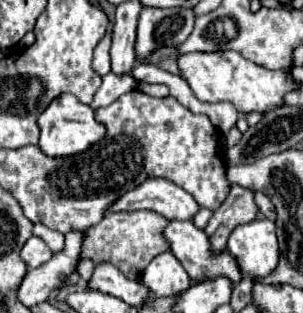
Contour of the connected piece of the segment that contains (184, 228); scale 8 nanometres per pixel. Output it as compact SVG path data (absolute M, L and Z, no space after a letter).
M170 220L163 229L163 237L171 247L171 253L179 259L179 263L183 265L183 269L189 273L191 279L207 281L207 279L215 279L215 277L227 277L233 283L241 281L241 271L237 267L237 261L227 251L223 251L219 255L211 255L211 245L209 245L207 235L204 230L198 229L192 221Z

